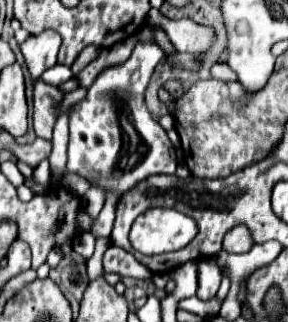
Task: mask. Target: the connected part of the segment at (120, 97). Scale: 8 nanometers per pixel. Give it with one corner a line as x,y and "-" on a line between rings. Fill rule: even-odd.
149,24
135,30
135,50
125,64
103,70
87,96
73,106
69,118
69,152
67,170
89,178
93,184
107,188
107,200
91,226
93,236
109,238
119,194
135,186
151,174
175,174
175,150
167,132
151,118
145,106
145,88
149,78
163,58
163,50
155,40

